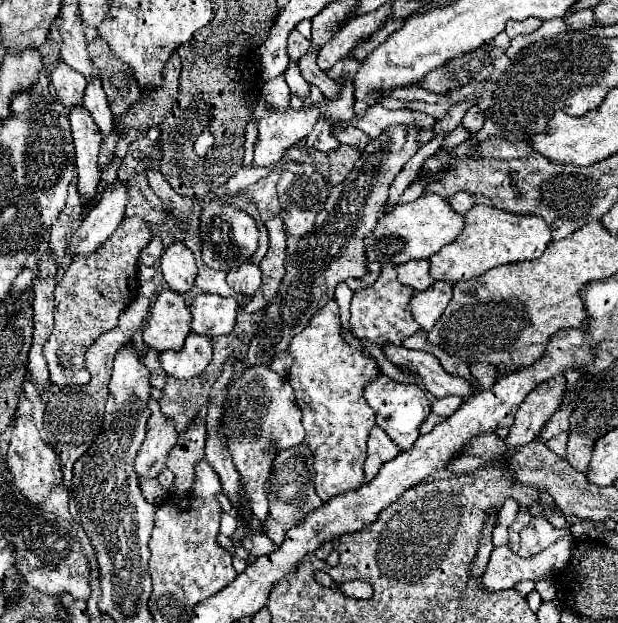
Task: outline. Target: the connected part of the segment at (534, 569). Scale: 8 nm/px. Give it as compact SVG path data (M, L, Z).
M567 535L567 537L561 537L557 543L553 543L551 547L543 549L541 553L537 555L531 555L529 559L523 559L519 557L515 551L509 549L509 545L501 545L501 547L495 547L491 551L491 557L489 557L489 563L485 567L485 573L483 573L483 585L491 591L499 591L499 589L509 589L511 585L517 585L519 581L531 580L537 581L544 577L553 577L558 575L567 567L571 557L571 547L573 545L573 537Z

